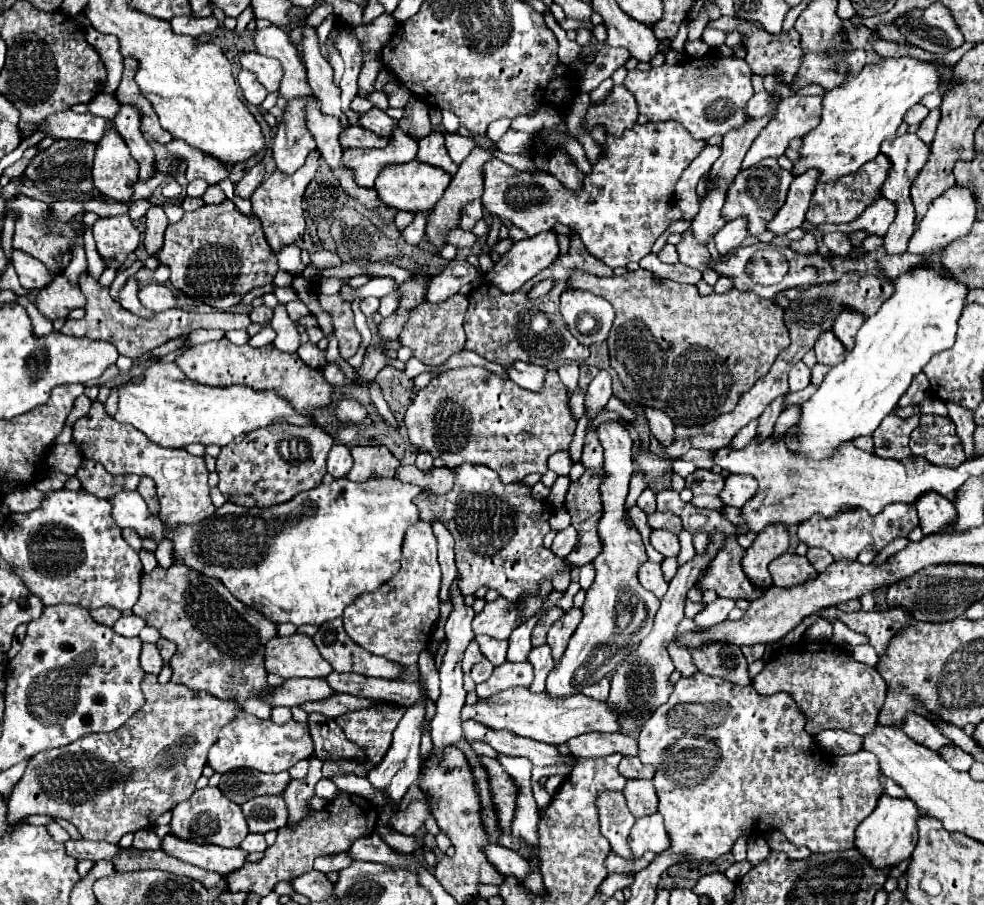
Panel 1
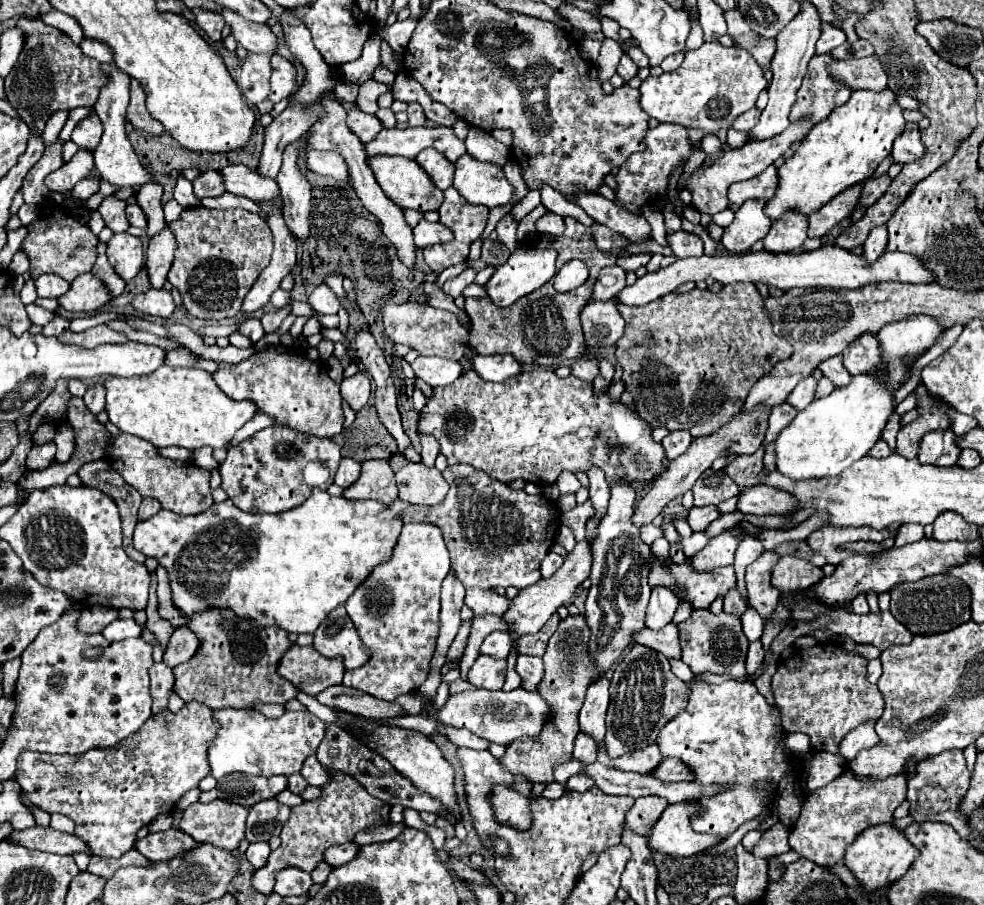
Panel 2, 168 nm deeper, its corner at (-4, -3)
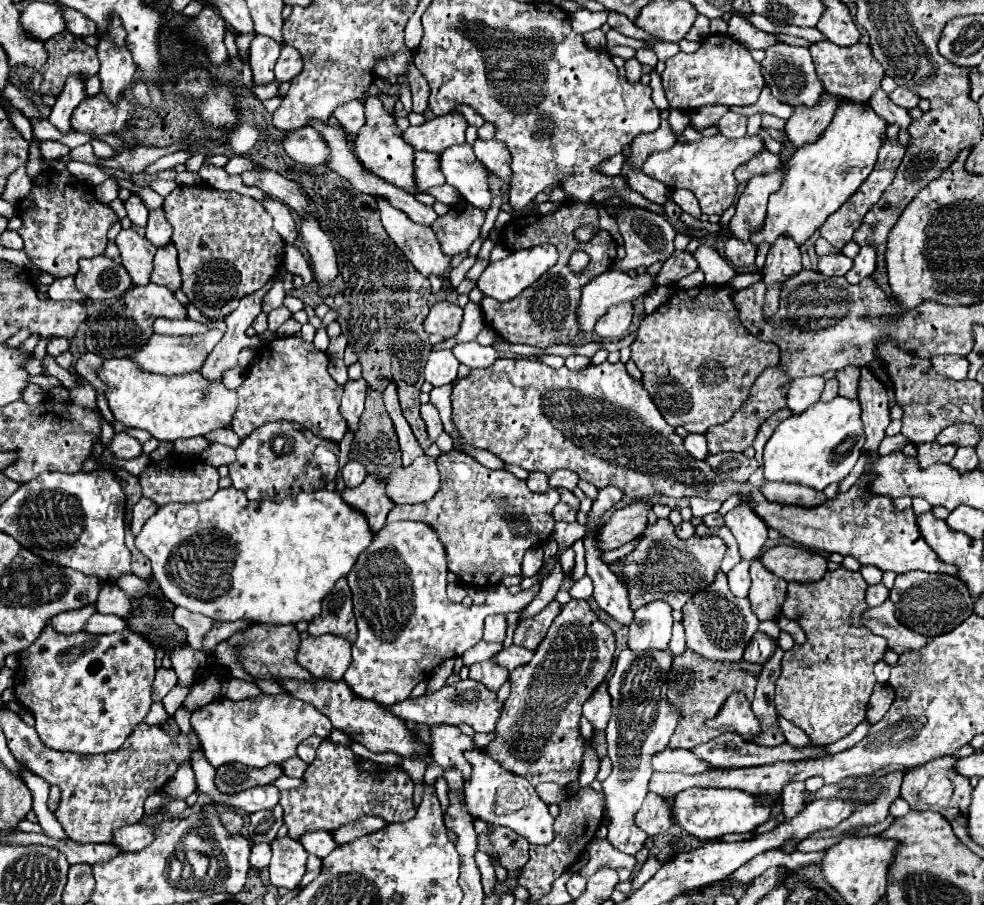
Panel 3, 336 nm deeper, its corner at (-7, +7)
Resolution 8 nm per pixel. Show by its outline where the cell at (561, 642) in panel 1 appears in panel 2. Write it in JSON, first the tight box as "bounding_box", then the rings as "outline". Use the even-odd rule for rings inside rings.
{"bounding_box":[500,615,596,785],"outline":[[[568,615],[566,619],[560,621],[556,633],[548,641],[548,647],[544,653],[544,679],[538,685],[538,693],[550,703],[554,719],[552,719],[552,723],[548,723],[542,729],[538,741],[518,739],[506,747],[506,753],[500,759],[500,763],[508,771],[526,775],[534,785],[554,781],[554,777],[552,777],[554,763],[560,763],[560,761],[566,761],[572,757],[574,737],[580,733],[578,711],[584,703],[586,687],[592,681],[596,681],[594,673],[590,671],[590,657],[586,655],[588,639],[590,639],[590,629],[582,615]]]}

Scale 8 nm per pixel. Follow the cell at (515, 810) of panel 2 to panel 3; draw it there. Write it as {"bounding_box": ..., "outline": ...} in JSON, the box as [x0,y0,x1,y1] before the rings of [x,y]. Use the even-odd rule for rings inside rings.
{"bounding_box":[463,749,555,845],"outline":[[[479,749],[465,751],[465,759],[471,765],[471,775],[469,775],[469,785],[465,781],[463,791],[465,791],[465,799],[469,801],[469,811],[475,819],[483,819],[491,825],[509,827],[511,831],[525,837],[533,845],[549,845],[549,841],[553,841],[555,837],[553,817],[549,815],[547,805],[539,799],[533,785],[525,777],[509,773]]]}

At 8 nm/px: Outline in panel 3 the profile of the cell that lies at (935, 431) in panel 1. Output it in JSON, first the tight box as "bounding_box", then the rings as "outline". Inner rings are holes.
{"bounding_box":[917,443,955,469],"outline":[[[921,443],[917,447],[917,461],[921,469],[931,467],[933,463],[949,463],[955,457],[955,445],[939,445],[939,443]]]}

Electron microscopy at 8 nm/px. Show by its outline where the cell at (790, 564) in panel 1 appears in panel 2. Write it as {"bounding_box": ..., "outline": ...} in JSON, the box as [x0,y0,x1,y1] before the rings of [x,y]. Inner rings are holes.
{"bounding_box":[772,557,824,593],"outline":[[[780,557],[772,569],[772,585],[782,593],[816,585],[824,577],[820,567],[798,557]]]}

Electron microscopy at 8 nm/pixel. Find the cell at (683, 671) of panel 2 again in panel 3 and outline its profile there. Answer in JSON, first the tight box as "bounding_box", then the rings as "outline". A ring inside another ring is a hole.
{"bounding_box":[669,623,685,655],"outline":[[[675,623],[673,625],[673,637],[669,643],[669,651],[673,655],[679,655],[681,651],[685,651],[685,633],[683,633],[683,623]]]}

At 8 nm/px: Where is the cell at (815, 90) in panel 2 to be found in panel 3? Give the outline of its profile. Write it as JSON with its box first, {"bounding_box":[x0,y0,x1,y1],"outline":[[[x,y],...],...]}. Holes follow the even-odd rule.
{"bounding_box":[785,93,837,147],"outline":[[[825,93],[823,101],[817,107],[811,109],[795,107],[793,117],[785,125],[785,133],[791,139],[791,143],[799,147],[815,141],[821,135],[821,131],[825,131],[827,125],[831,123],[835,109],[837,109],[837,97],[829,93]]]}

